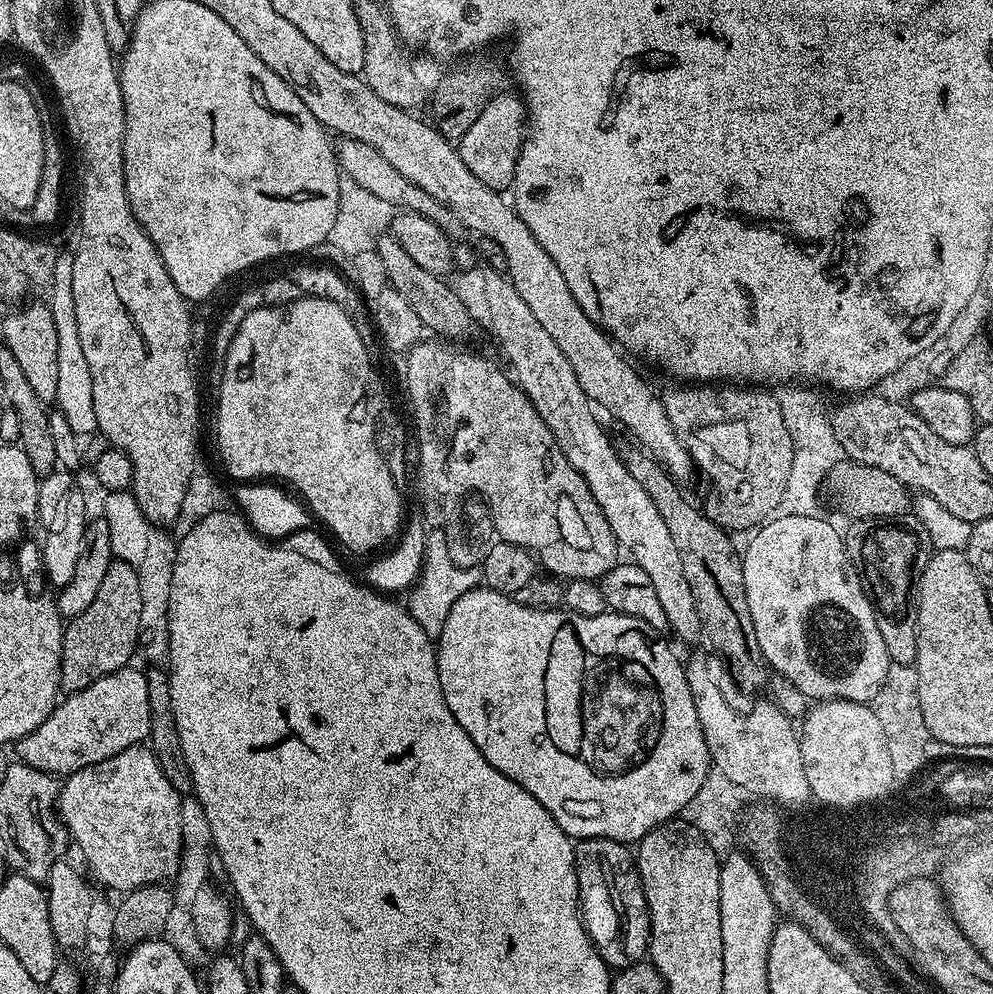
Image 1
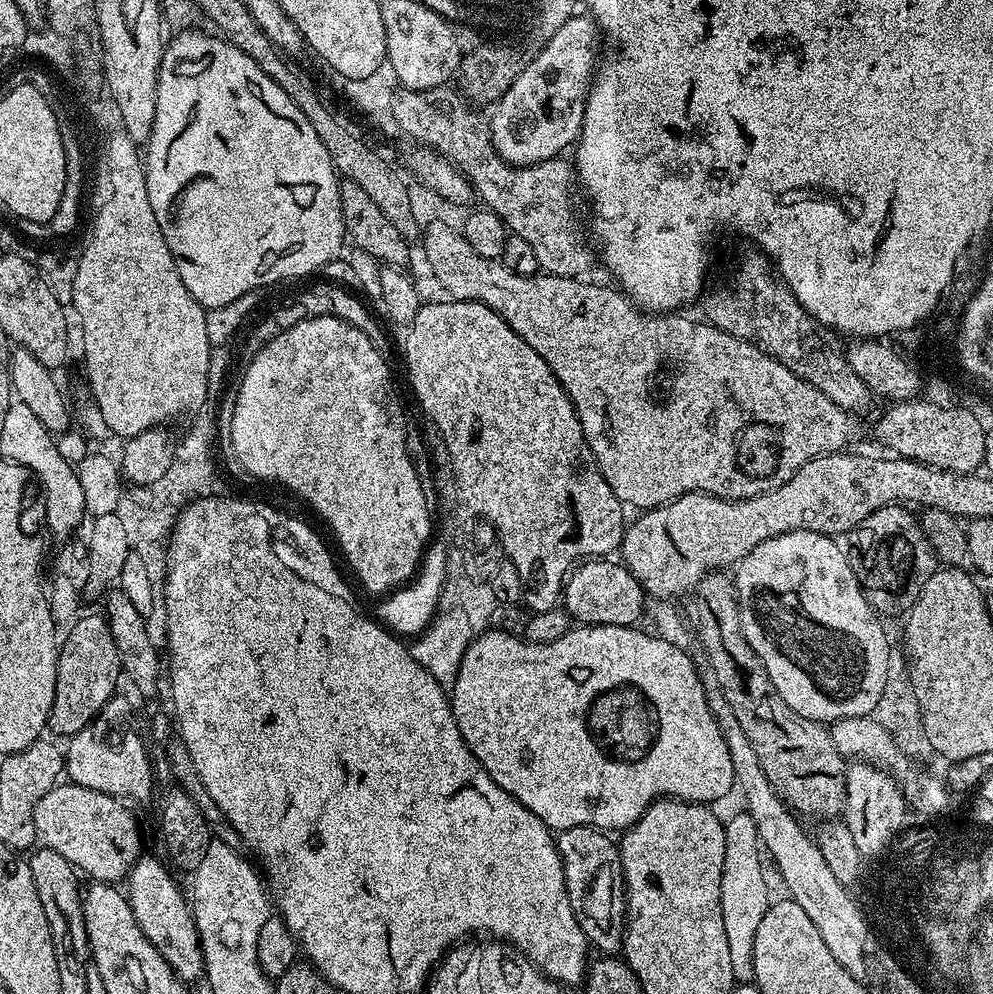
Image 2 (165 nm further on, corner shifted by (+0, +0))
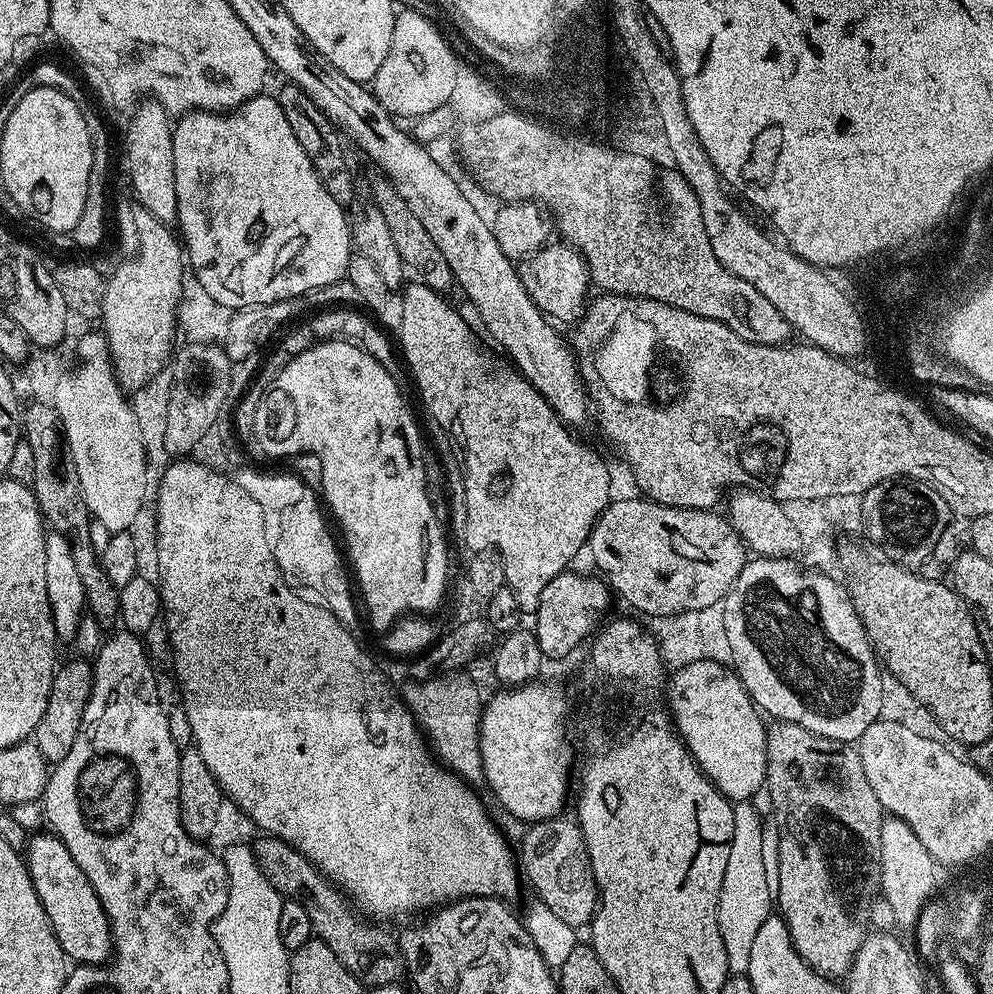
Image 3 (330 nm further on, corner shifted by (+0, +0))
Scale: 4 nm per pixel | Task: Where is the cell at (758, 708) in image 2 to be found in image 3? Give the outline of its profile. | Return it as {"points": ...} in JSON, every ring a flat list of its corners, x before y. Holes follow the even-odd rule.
{"points":[[773,723,768,728,768,779,766,793,772,799,772,808,776,811,776,828,780,831,780,841,776,844,776,860,774,864,774,900,778,905,779,915,784,917,784,926,790,930,793,949,806,961,810,968,825,978,847,977,856,951,870,932,870,909,880,883,880,838,882,822,885,818,884,807,878,802,870,781,866,778,866,770,862,770,862,758,851,743,842,740,831,740,825,736,814,734,797,724]]}

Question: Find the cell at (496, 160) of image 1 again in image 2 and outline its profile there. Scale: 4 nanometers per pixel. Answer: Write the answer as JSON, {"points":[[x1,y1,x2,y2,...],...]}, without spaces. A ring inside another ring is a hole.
{"points":[[572,15,555,31,544,47,531,57,527,66,514,78,510,88,495,102,492,116,487,117,488,132,492,135,494,150,515,168,529,168,538,162,557,159,563,153,562,150,567,147,569,149,579,139,585,102,588,100,588,91,598,64,596,38,600,36,596,21,591,15,580,15]]}

